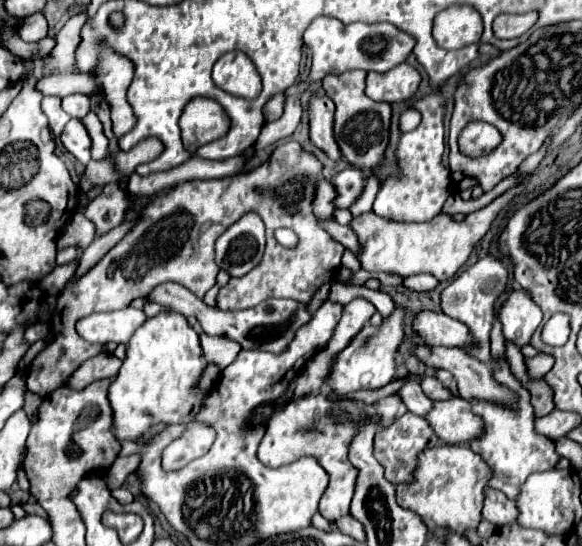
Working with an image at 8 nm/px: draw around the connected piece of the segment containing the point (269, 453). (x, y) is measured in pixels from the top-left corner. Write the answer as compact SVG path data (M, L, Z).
M323 393L305 395L297 401L289 401L285 407L281 407L281 411L275 411L271 415L257 457L269 467L281 467L297 461L303 455L313 455L331 475L329 485L319 502L319 513L329 521L337 521L339 517L349 515L349 503L357 479L357 469L349 463L347 457L349 443L353 441L353 435L357 435L359 425L367 419L373 419L373 423L379 425L379 417L375 413L371 415L363 403L351 399L333 399L331 395Z

